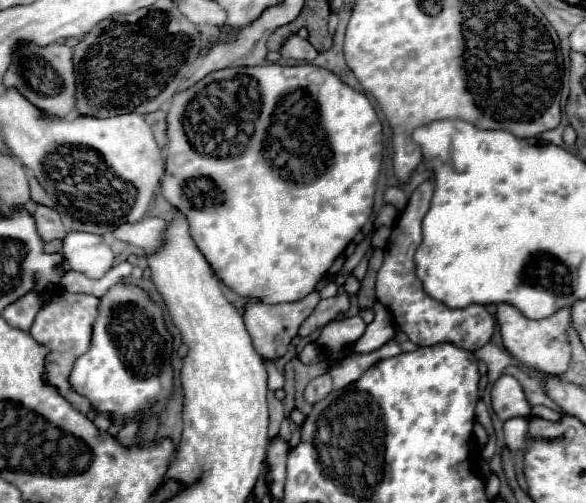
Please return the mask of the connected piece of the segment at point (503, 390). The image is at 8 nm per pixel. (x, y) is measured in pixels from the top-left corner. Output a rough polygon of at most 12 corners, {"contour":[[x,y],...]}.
{"contour":[[503,374],[491,388],[499,420],[531,416],[523,388]]}

